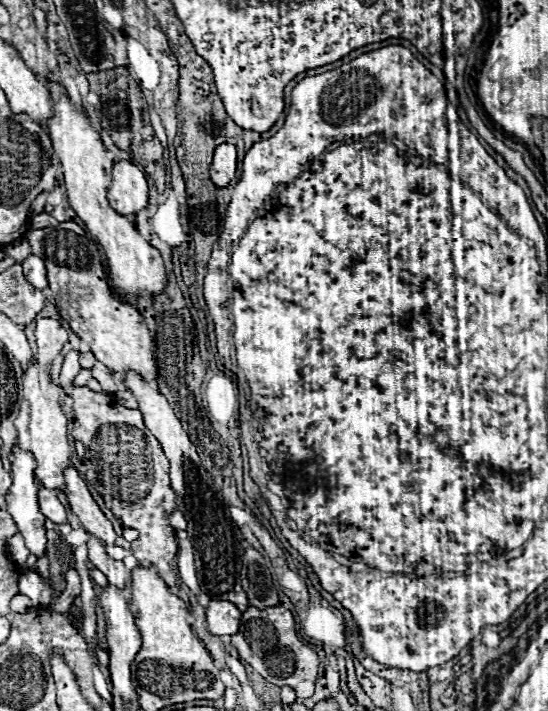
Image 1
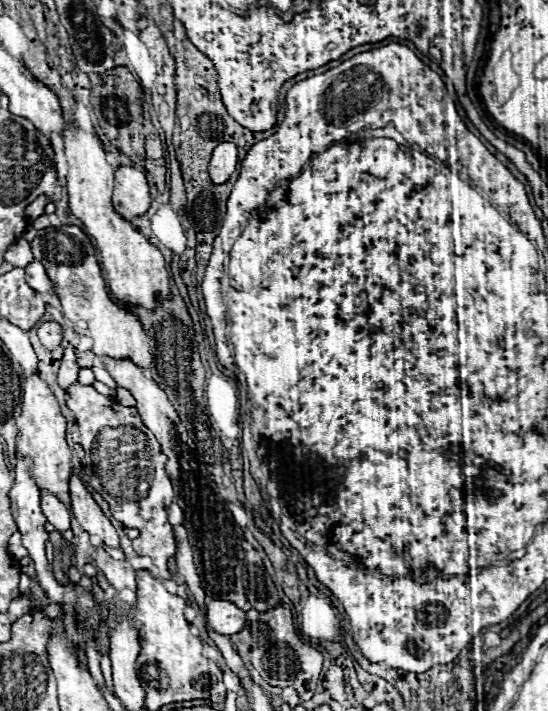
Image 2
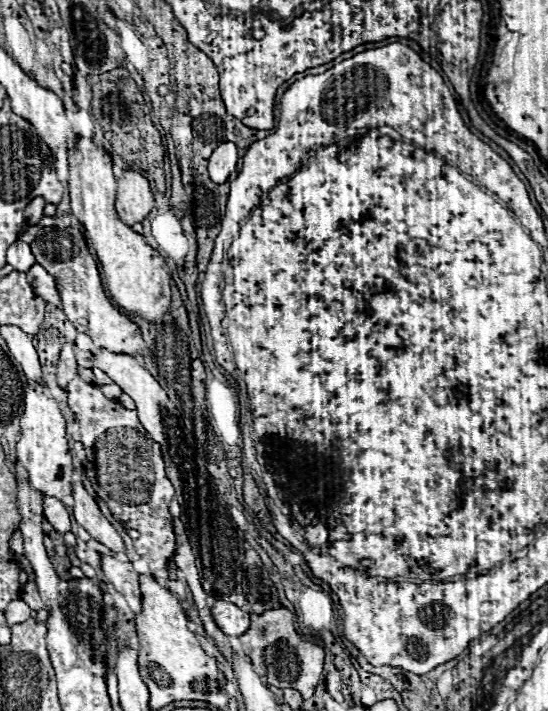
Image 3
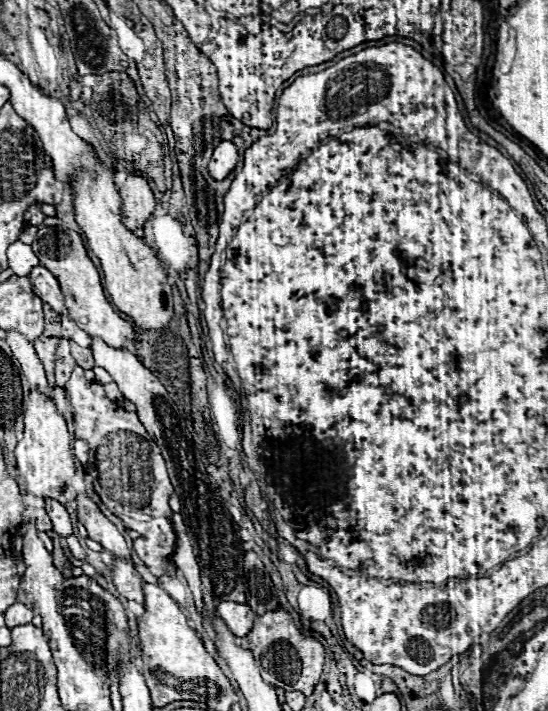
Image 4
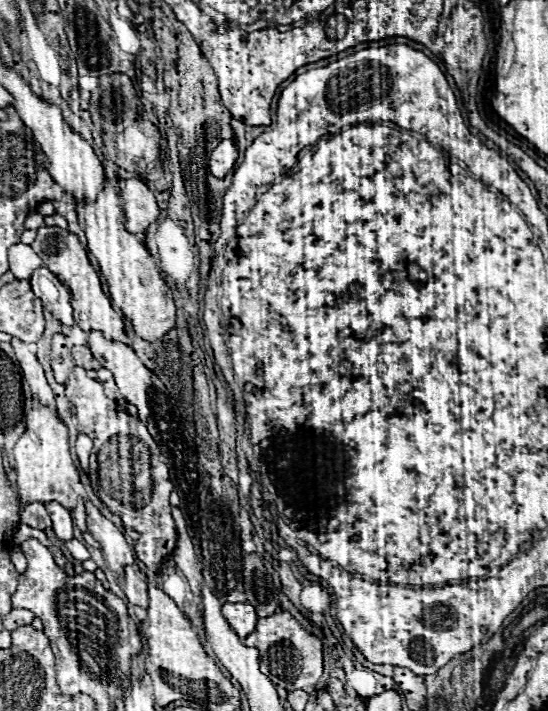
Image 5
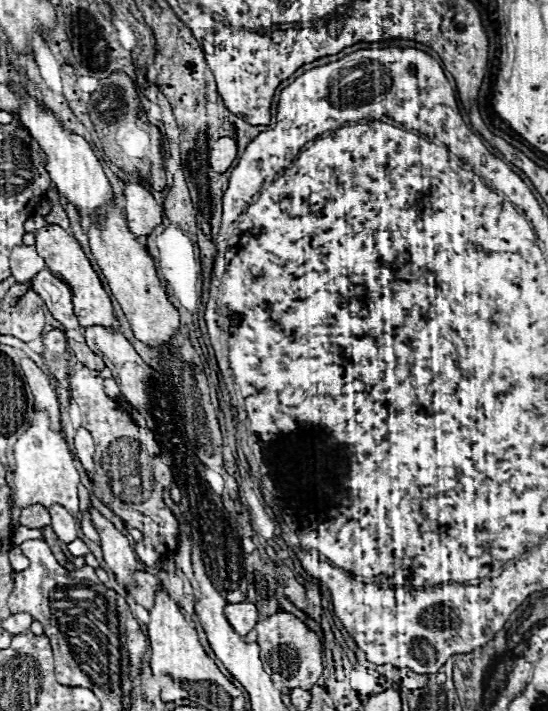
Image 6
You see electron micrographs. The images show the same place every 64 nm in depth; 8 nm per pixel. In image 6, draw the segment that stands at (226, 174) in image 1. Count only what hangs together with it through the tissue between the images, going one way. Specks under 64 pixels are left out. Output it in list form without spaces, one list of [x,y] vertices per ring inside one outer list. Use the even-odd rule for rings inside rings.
[[[220,138],[210,152],[210,164],[214,172],[224,174],[234,160],[236,160],[236,142],[232,138]]]

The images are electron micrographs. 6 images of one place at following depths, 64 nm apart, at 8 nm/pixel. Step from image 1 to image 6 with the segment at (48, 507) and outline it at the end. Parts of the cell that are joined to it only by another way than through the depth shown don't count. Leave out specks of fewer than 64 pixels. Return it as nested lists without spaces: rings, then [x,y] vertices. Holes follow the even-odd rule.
[[[52,504],[48,510],[52,516],[52,528],[56,536],[66,544],[76,540],[76,518],[60,504]]]

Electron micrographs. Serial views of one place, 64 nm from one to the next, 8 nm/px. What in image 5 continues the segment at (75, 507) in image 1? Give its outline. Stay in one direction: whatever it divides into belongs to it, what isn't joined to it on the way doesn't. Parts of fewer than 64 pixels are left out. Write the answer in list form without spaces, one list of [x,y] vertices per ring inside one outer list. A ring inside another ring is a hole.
[[[84,500],[84,506],[86,506],[88,532],[100,542],[102,552],[108,558],[108,568],[122,574],[122,568],[134,562],[132,548],[128,546],[124,534],[108,518],[104,518],[90,500]]]

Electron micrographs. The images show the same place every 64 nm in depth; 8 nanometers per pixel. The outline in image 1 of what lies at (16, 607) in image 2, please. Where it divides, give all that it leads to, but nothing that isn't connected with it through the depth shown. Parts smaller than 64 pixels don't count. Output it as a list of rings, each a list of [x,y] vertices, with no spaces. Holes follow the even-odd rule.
[[[18,594],[18,596],[14,596],[14,600],[10,602],[10,608],[12,608],[12,612],[16,612],[16,614],[26,614],[26,612],[32,608],[32,602],[30,602],[28,596]]]

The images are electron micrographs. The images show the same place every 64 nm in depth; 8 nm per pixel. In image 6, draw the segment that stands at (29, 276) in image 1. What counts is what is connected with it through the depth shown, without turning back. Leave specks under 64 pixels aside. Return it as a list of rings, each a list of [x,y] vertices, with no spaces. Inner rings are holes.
[[[44,268],[32,278],[32,288],[42,296],[46,308],[62,326],[66,326],[68,330],[78,328],[78,320],[72,312],[72,292],[62,280],[58,280],[48,268]]]

